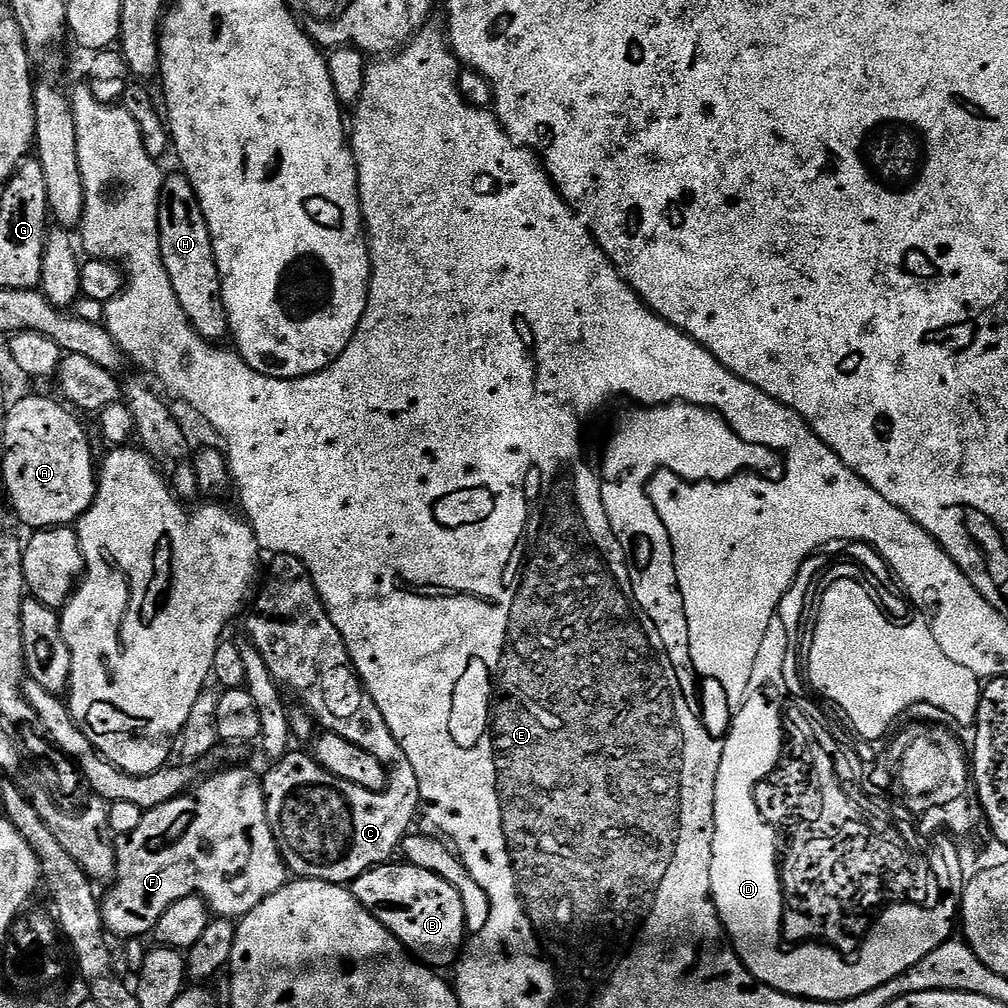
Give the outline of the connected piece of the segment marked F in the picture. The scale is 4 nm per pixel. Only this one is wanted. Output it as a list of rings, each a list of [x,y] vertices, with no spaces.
[[[228,768],[225,772],[214,773],[209,780],[202,780],[191,790],[185,792],[184,795],[174,798],[157,808],[147,809],[142,818],[142,822],[138,822],[138,830],[119,837],[115,841],[116,863],[114,865],[114,881],[116,880],[116,885],[108,893],[103,893],[102,896],[104,926],[113,937],[114,935],[124,936],[123,938],[147,937],[147,932],[149,935],[155,929],[158,918],[162,918],[162,914],[166,914],[168,907],[187,896],[203,896],[209,909],[217,917],[239,918],[250,914],[250,910],[254,910],[254,906],[258,906],[258,902],[270,898],[270,894],[282,890],[284,885],[289,883],[290,873],[288,871],[288,865],[284,863],[282,854],[278,850],[276,839],[274,838],[272,827],[266,814],[266,798],[264,797],[264,786],[261,777],[259,775],[255,776],[248,768]]]

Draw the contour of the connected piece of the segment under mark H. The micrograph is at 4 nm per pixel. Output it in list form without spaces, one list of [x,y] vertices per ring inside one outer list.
[[[177,174],[165,175],[164,185],[160,191],[160,249],[166,274],[170,274],[170,286],[178,294],[178,302],[191,322],[192,329],[203,340],[220,342],[229,335],[228,315],[222,298],[222,282],[218,274],[218,262],[214,258],[214,246],[202,206],[196,200],[194,186],[187,176]]]

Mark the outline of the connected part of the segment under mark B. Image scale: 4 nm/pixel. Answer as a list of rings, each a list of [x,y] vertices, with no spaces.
[[[407,862],[396,863],[380,864],[376,868],[371,868],[366,874],[362,874],[357,880],[352,881],[350,885],[352,893],[371,916],[378,918],[378,922],[382,922],[382,926],[389,928],[405,949],[419,957],[425,965],[436,970],[441,970],[440,968],[446,967],[447,964],[455,965],[466,944],[464,926],[466,909],[464,909],[463,900],[465,897],[458,890],[454,890],[450,882],[446,882],[430,870],[422,870]]]

